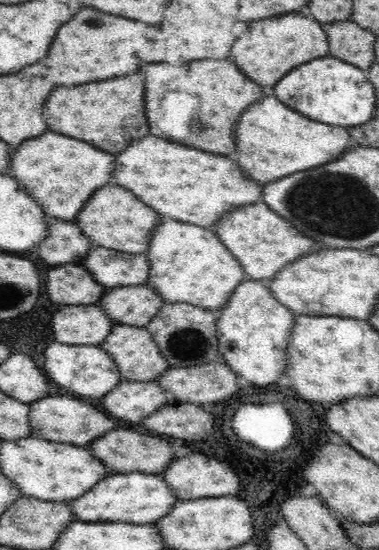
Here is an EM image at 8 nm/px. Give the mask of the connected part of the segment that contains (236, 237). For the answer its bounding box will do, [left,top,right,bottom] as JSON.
[211,199,325,282]

